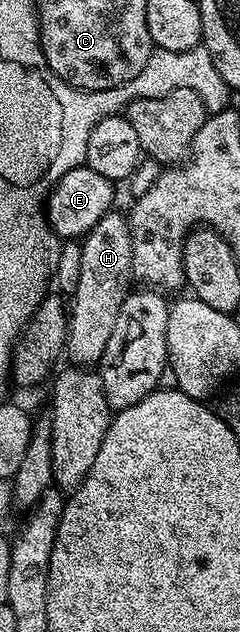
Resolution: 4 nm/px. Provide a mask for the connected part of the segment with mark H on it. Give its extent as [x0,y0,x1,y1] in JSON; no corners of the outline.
[67,210,133,366]

